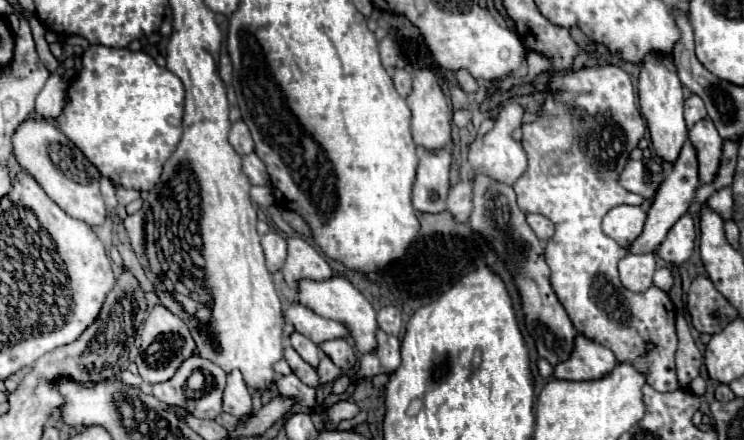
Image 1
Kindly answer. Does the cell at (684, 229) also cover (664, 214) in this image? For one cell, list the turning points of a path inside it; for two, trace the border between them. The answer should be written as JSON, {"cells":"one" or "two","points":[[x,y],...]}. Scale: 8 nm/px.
{"cells":"two","points":[[656,254],[662,241],[668,235],[668,231],[672,229],[682,215],[688,212]]}

